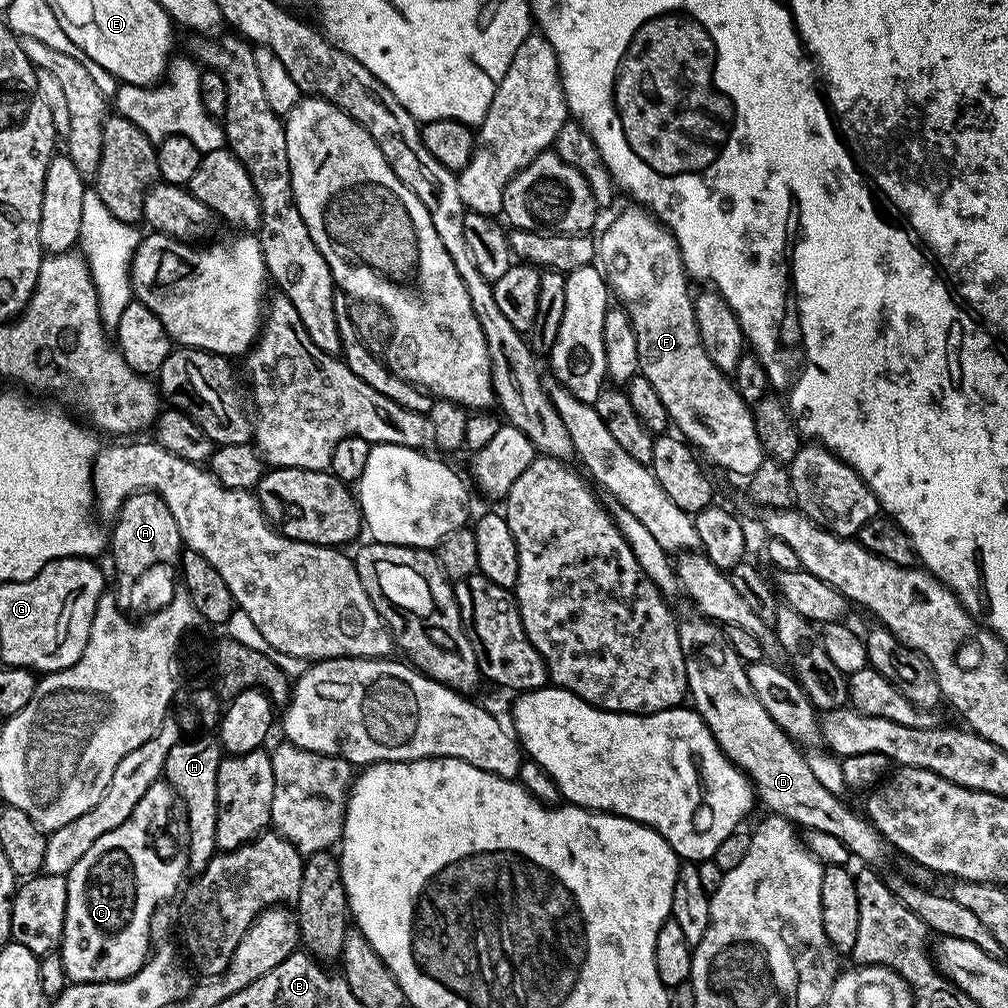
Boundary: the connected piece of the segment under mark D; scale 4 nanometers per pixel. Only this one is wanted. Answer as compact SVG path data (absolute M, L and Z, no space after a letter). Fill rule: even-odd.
M693 614L689 620L680 620L676 625L676 633L680 639L680 645L684 651L684 665L686 666L686 682L688 683L688 696L694 711L706 722L714 742L726 754L726 758L734 767L740 769L749 780L752 781L754 796L768 807L767 811L774 816L781 816L801 829L813 828L814 830L826 830L826 834L834 834L834 838L842 841L853 857L856 856L868 866L880 866L890 853L889 845L881 836L871 821L861 813L855 812L850 805L839 795L831 793L822 786L818 779L814 778L809 763L801 747L780 729L774 722L774 718L766 712L758 700L754 688L750 686L747 677L745 662L738 654L734 654L734 646L730 646L727 631L717 621L710 620L706 616Z

